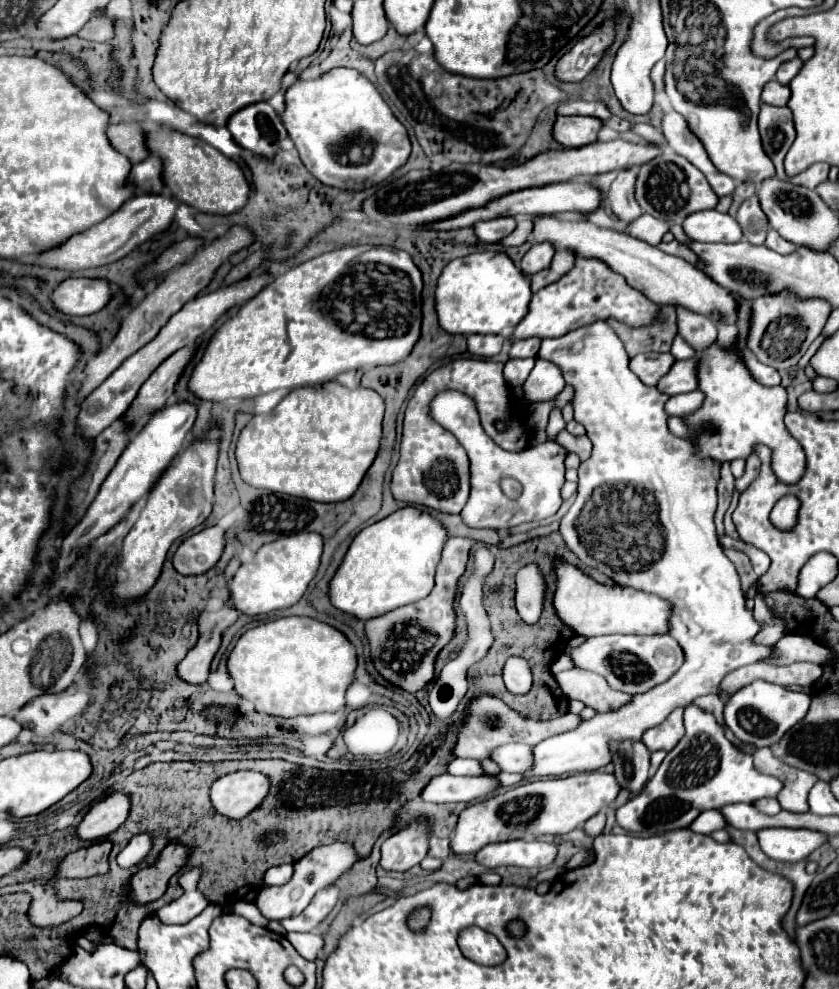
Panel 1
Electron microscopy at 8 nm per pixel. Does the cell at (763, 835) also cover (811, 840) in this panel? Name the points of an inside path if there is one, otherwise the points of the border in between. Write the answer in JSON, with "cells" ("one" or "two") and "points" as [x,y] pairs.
{"cells":"one","points":[[787,841]]}

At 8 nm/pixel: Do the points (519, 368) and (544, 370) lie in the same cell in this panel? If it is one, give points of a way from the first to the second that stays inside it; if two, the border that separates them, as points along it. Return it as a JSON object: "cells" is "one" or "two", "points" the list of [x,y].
{"cells":"two","points":[[523,387],[531,370],[535,367],[536,358]]}

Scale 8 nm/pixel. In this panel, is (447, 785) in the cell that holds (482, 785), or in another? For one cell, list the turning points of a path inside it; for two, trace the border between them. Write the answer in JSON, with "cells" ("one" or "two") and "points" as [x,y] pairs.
{"cells":"one","points":[[447,784]]}

